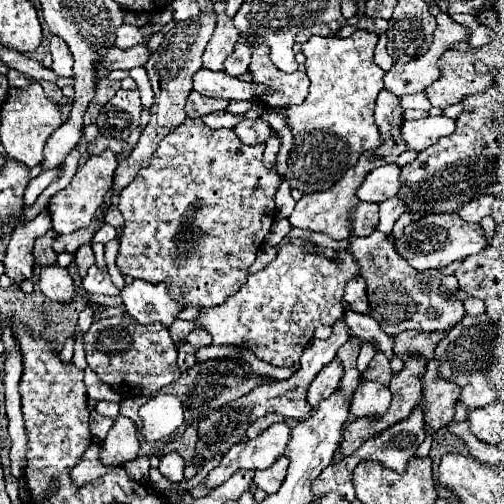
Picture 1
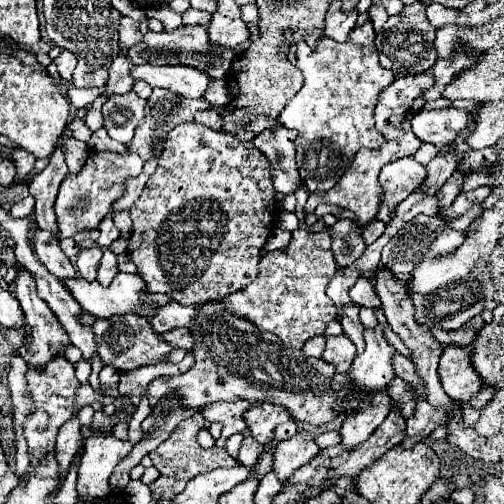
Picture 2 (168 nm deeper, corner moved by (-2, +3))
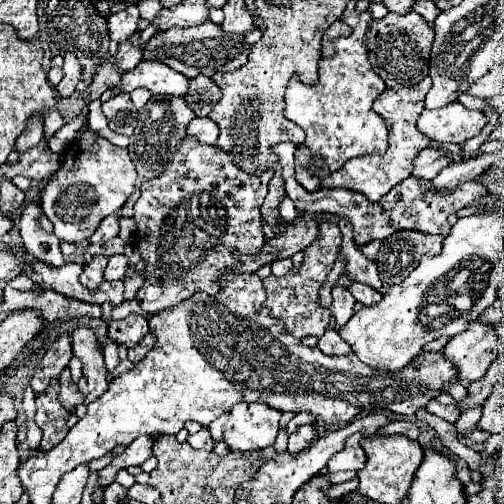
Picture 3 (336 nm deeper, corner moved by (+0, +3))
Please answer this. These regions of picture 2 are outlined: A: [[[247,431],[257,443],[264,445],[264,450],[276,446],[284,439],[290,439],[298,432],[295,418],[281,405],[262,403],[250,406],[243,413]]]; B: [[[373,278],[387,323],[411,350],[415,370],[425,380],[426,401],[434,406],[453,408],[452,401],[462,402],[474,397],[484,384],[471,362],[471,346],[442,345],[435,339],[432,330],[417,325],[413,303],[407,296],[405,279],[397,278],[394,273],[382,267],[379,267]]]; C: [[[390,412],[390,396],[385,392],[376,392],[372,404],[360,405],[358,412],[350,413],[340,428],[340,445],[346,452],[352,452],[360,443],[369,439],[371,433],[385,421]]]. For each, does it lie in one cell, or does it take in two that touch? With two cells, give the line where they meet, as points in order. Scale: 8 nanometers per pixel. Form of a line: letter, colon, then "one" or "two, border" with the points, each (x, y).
A: two, border (291, 418), (281, 422), (274, 429), (272, 438), (264, 446)
B: two, border (445, 346), (438, 360), (437, 372), (442, 389), (452, 400)
C: one

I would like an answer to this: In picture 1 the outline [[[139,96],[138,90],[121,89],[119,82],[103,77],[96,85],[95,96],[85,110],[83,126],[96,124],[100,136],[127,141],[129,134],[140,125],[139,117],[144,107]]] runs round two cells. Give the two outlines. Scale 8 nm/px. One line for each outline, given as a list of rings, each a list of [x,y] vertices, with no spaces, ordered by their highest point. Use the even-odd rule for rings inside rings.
[[[103,77],[102,80],[96,85],[96,93],[93,100],[87,106],[83,116],[83,126],[96,124],[96,118],[103,108],[104,104],[109,102],[116,92],[121,89],[119,82],[112,82],[111,79]]]
[[[120,89],[105,103],[97,118],[100,136],[127,141],[129,134],[140,125],[140,114],[144,108],[138,90]]]

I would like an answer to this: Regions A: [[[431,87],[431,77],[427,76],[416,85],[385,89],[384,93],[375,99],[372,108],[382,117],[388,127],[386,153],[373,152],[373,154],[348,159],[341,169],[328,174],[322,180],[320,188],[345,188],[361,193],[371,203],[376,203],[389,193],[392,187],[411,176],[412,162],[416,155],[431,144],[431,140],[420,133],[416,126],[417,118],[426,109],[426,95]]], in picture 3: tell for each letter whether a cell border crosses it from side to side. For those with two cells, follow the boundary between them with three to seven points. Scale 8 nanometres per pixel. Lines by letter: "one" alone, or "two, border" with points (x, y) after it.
A: one

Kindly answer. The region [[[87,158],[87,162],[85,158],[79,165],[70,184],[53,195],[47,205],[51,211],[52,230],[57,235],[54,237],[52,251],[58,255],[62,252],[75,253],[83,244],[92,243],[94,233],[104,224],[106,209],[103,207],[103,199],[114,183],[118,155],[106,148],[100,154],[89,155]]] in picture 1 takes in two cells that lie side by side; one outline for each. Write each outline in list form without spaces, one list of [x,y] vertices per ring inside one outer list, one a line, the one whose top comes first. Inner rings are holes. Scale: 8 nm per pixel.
[[[106,148],[100,154],[89,155],[87,158],[89,159],[87,162],[85,162],[85,158],[79,165],[70,184],[53,195],[47,205],[51,211],[52,230],[56,232],[57,236],[88,228],[92,224],[96,211],[103,208],[105,193],[112,188],[114,183],[118,155],[115,155],[110,148]]]
[[[105,207],[98,209],[94,215],[92,224],[88,228],[54,237],[52,251],[55,251],[55,254],[58,255],[62,252],[75,253],[83,244],[92,243],[94,233],[104,224],[105,212]]]

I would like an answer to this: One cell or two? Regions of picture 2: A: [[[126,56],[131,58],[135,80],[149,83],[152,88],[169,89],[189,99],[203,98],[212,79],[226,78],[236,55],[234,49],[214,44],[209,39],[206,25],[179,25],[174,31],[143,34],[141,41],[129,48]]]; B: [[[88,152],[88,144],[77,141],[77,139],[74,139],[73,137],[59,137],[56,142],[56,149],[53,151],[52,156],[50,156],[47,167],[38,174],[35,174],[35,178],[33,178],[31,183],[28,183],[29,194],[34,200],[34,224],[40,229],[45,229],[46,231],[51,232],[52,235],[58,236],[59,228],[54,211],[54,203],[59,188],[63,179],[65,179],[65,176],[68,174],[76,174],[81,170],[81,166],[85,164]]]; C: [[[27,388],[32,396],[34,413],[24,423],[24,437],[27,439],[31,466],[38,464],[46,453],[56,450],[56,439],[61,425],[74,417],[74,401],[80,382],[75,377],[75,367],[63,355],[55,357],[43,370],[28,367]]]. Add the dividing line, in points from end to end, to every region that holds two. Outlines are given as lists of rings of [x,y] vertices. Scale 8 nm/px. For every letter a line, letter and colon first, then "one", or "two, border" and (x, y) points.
A: two, border (134, 66), (142, 63), (156, 65), (183, 64), (192, 66), (212, 78)
B: two, border (56, 148), (59, 147), (63, 152), (68, 173)
C: one

